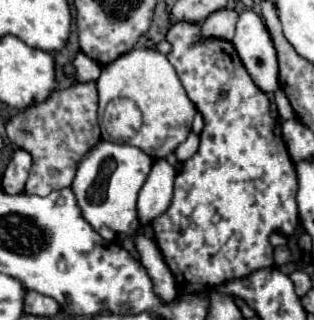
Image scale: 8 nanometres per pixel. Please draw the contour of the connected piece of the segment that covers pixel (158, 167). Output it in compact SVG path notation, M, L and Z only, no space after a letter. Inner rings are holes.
M155 159L143 189L139 191L137 209L141 225L147 225L157 215L167 211L173 197L173 179L175 169L165 159Z

